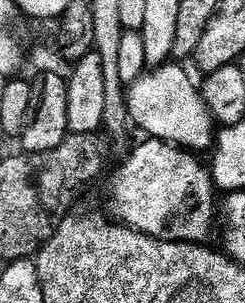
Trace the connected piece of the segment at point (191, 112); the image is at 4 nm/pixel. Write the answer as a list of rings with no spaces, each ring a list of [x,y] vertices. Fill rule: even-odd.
[[[167,63],[158,66],[151,76],[139,78],[126,92],[128,118],[150,138],[160,139],[168,144],[183,148],[187,151],[200,153],[210,150],[215,143],[215,119],[205,104],[202,92],[197,89],[188,73],[177,65]],[[153,80],[157,86],[153,87]],[[135,99],[143,99],[147,103],[133,103]],[[155,101],[155,103],[149,103]]]

